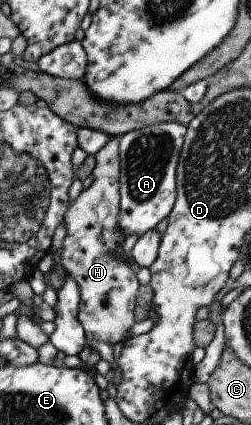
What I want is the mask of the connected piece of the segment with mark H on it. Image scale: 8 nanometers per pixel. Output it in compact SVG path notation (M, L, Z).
M111 137L111 140L94 156L97 160L93 170L93 184L83 190L79 196L69 204L69 209L63 220L66 226L67 236L63 241L60 259L61 266L65 268L67 275L75 280L79 286L79 313L78 318L85 330L87 341L103 340L114 345L124 342L127 332L133 328L135 321L135 307L137 294L140 288L137 276L128 266L131 259L123 249L125 236L119 230L120 206L120 178L119 178L119 140Z

